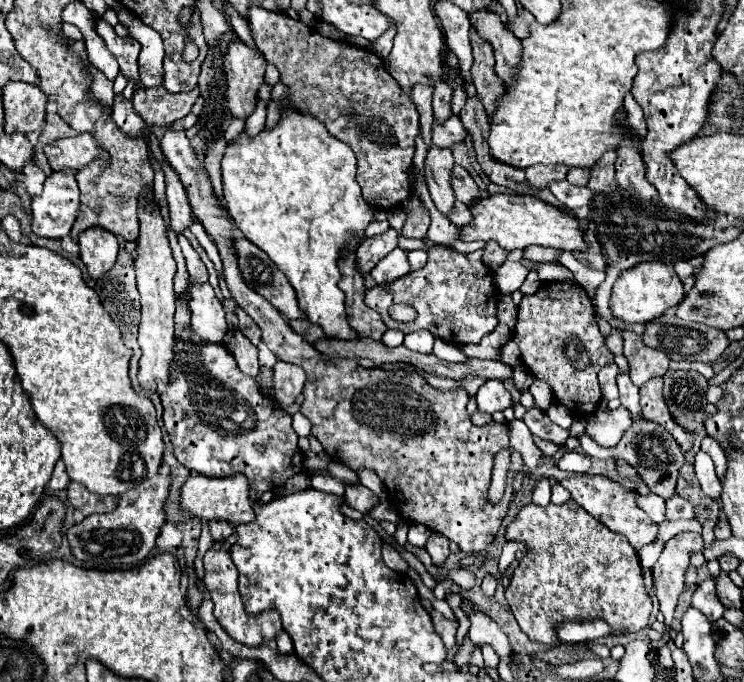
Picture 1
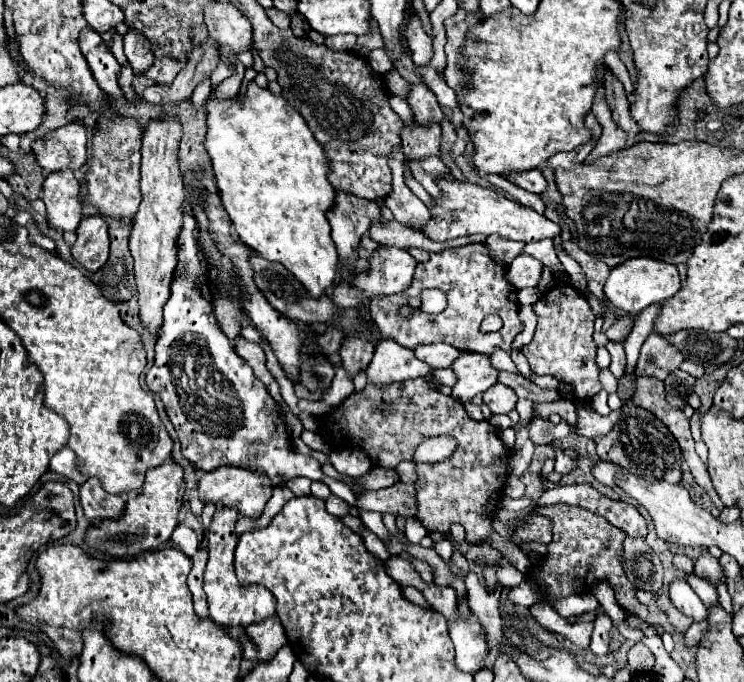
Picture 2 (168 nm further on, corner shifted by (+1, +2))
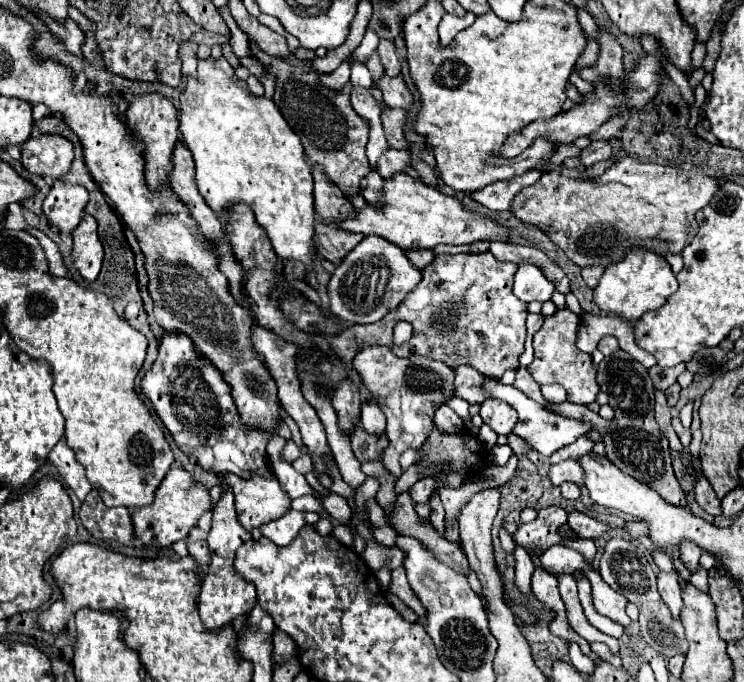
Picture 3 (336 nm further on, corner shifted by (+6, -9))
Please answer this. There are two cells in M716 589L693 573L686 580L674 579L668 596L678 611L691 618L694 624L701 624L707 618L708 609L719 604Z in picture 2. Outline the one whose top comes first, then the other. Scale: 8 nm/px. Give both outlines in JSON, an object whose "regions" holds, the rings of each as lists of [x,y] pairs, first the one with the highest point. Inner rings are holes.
{"regions":[[[[695,573],[689,575],[687,578],[687,583],[695,591],[695,594],[698,595],[705,607],[710,609],[711,607],[718,605],[718,593],[716,591],[715,585],[711,585],[708,581],[697,577]]],[[[674,579],[670,583],[668,596],[678,611],[691,618],[694,624],[701,624],[707,618],[708,608],[703,605],[687,580]]]]}

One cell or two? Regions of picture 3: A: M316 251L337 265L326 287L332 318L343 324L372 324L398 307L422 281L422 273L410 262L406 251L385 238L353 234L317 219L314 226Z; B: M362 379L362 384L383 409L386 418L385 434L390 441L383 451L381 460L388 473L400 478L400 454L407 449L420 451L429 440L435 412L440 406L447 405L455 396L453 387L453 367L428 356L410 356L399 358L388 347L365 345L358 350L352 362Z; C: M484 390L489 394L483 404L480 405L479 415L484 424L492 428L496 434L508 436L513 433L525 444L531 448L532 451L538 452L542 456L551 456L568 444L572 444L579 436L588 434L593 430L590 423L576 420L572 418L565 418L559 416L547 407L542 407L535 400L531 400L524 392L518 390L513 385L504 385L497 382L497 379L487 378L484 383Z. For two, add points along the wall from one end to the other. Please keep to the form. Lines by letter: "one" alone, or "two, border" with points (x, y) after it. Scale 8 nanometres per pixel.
A: two, border (364, 236), (350, 251), (338, 265)
B: one
C: two, border (489, 397), (501, 399), (516, 412), (517, 422), (513, 432)

